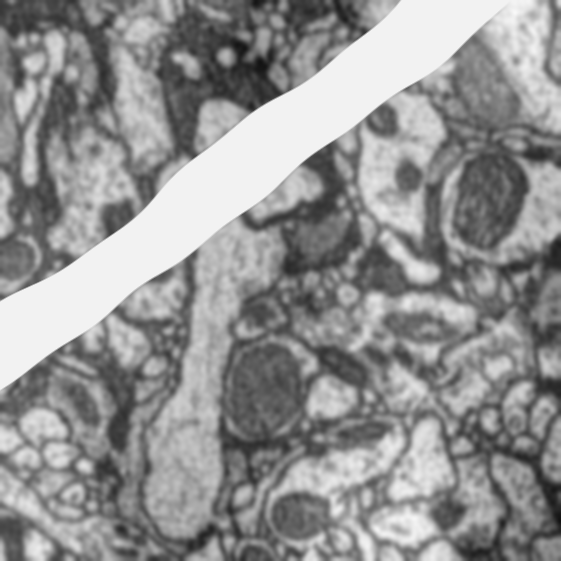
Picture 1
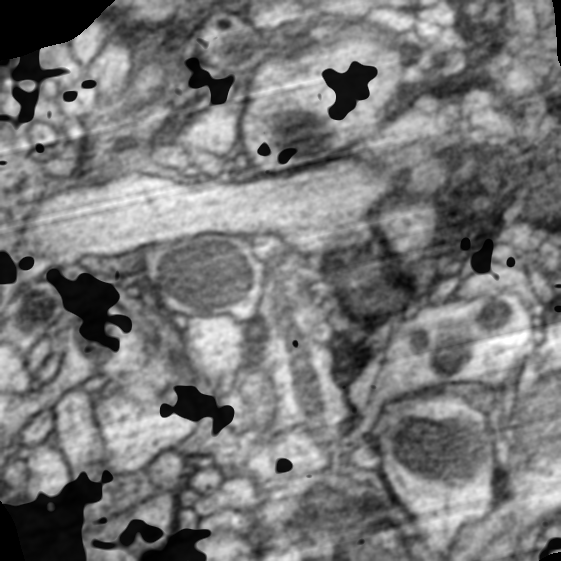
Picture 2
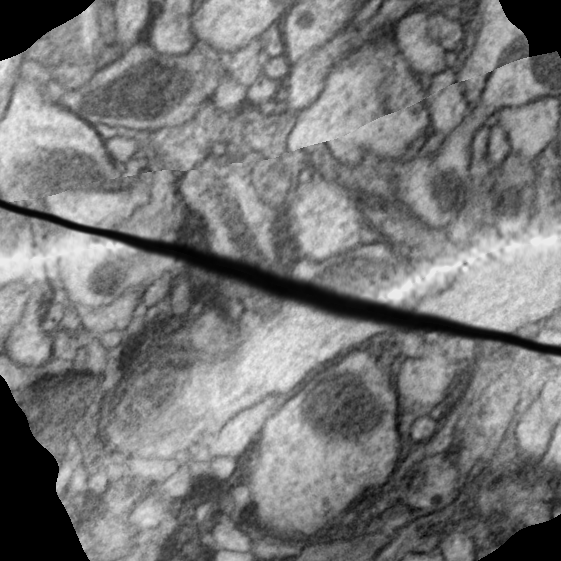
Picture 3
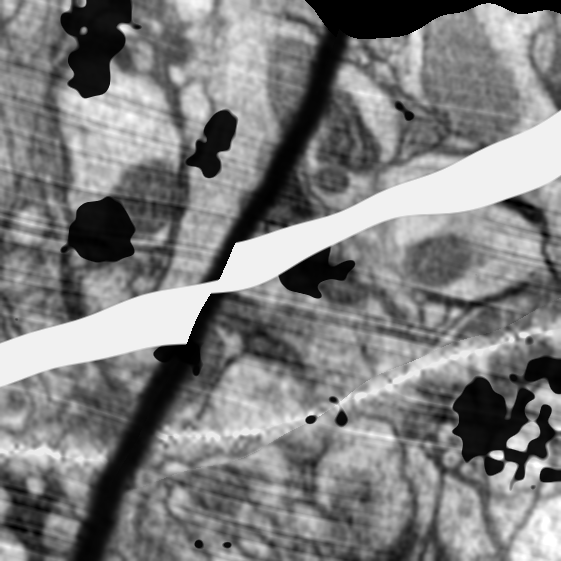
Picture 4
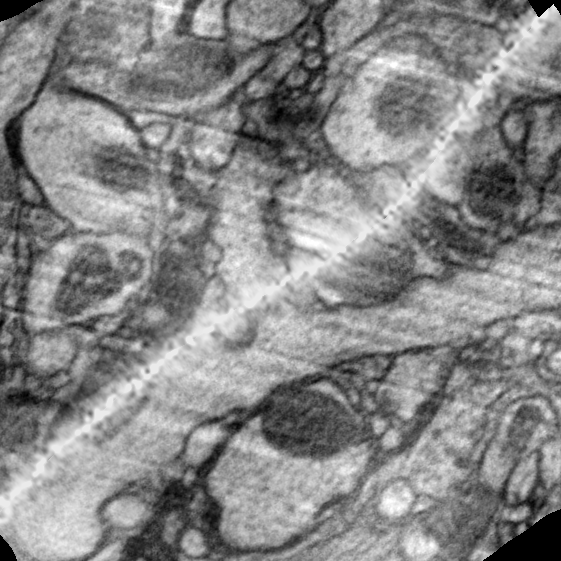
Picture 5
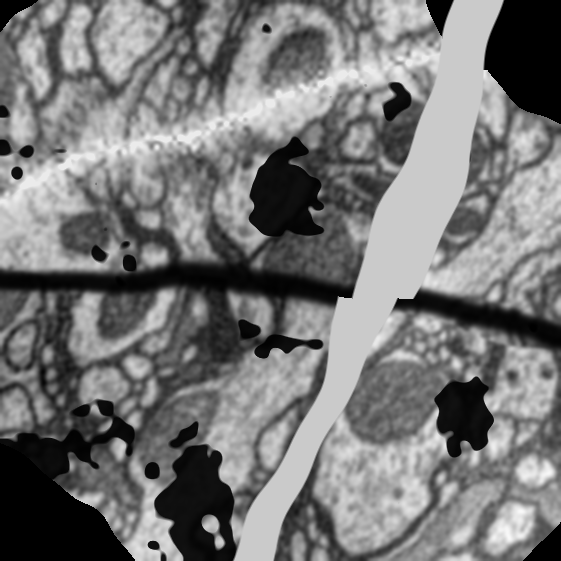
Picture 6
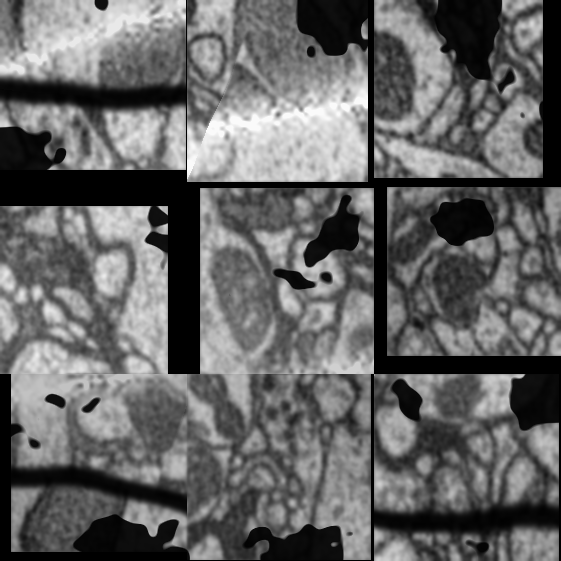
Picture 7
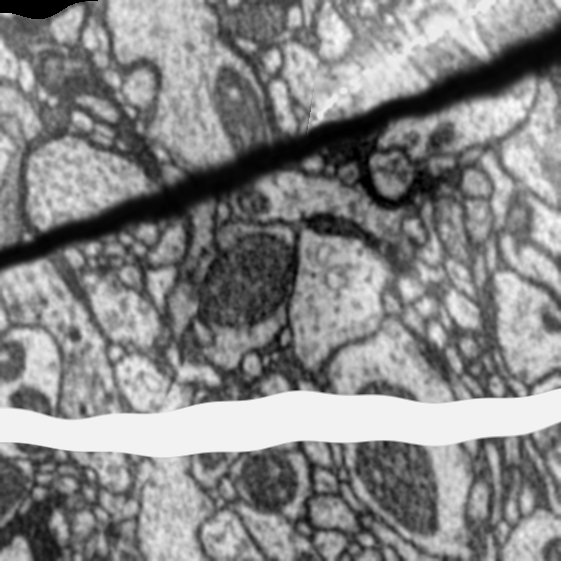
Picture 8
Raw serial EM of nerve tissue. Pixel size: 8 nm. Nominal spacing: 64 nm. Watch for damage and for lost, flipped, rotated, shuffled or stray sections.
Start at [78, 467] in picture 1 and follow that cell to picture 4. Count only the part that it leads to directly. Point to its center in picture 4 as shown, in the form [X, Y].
[33, 434]

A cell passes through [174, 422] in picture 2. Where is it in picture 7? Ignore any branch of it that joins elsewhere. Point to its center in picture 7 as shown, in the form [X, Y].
[386, 64]

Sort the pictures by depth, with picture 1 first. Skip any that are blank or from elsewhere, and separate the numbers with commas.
1, 2, 3, 4, 5, 6, 7, 8

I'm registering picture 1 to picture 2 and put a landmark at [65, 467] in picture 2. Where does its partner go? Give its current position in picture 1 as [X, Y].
[435, 542]

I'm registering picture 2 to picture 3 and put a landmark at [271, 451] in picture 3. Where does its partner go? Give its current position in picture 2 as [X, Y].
[374, 108]

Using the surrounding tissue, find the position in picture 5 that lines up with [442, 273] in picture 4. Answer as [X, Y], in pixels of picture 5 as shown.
[118, 154]

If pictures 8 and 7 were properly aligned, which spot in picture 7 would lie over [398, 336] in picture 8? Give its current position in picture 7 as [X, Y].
[404, 551]

